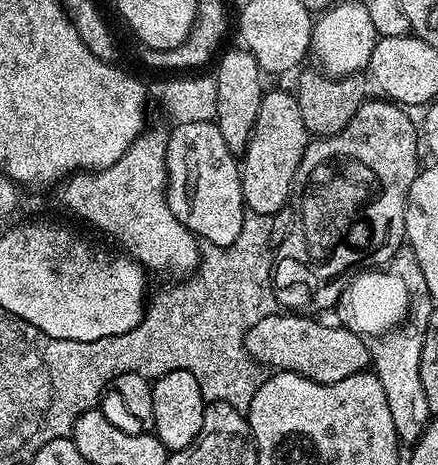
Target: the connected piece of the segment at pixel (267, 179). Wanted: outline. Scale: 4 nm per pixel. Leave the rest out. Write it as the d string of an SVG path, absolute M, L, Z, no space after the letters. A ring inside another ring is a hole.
M273 90L269 94L268 91L259 104L259 116L240 163L243 200L248 213L272 216L286 209L293 192L293 177L299 168L299 160L303 160L303 152L310 141L310 132L299 113L296 93Z

